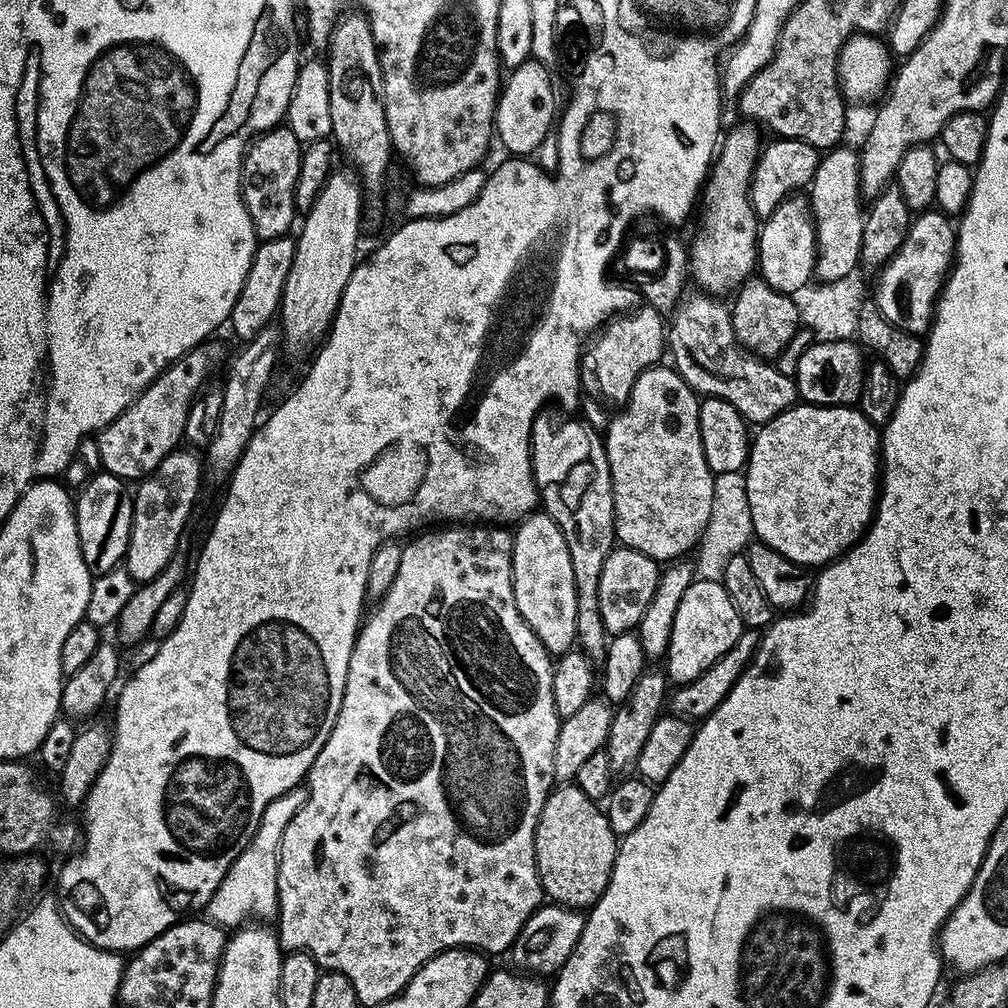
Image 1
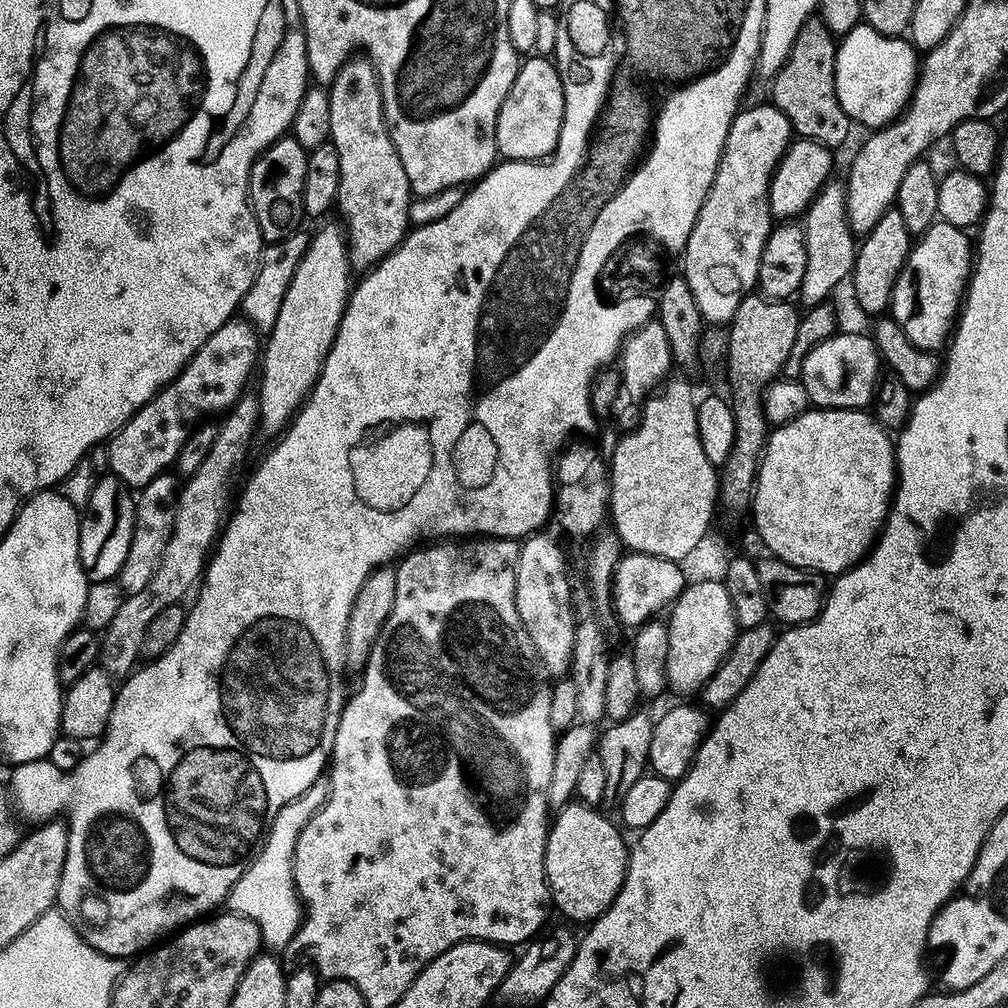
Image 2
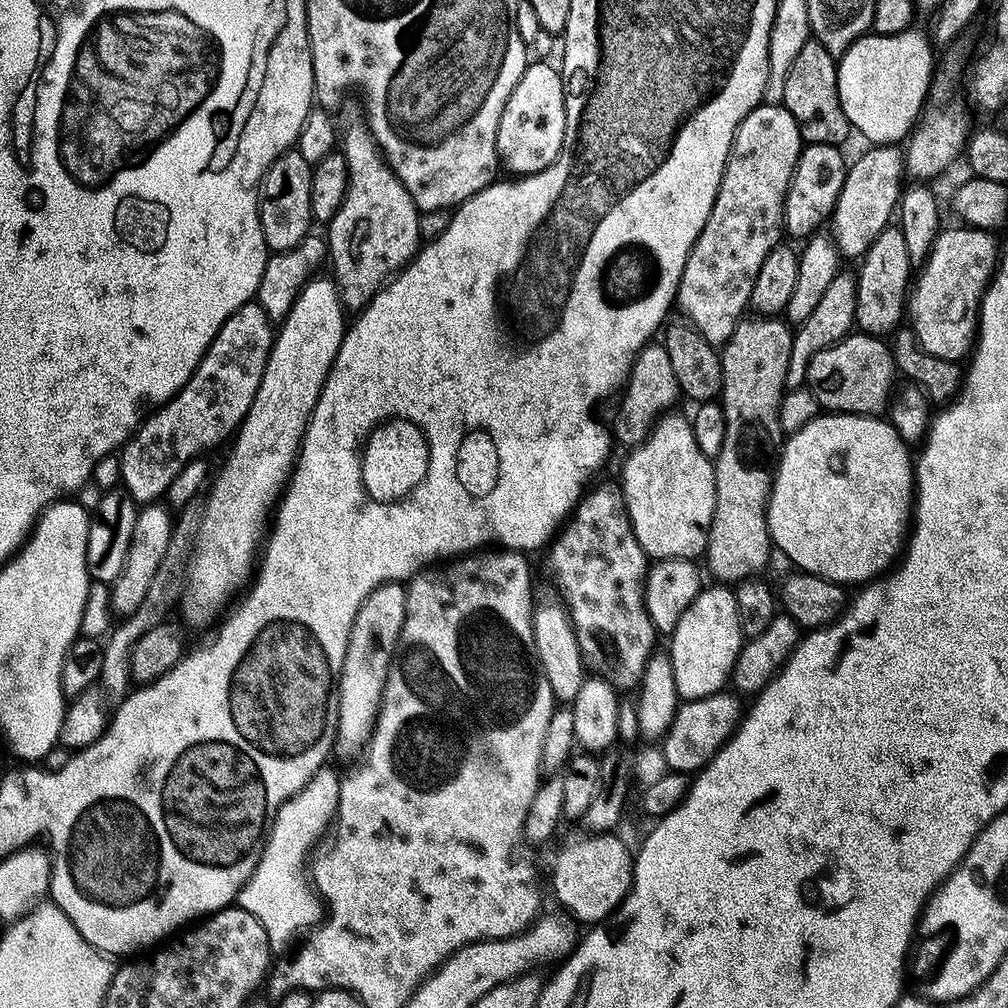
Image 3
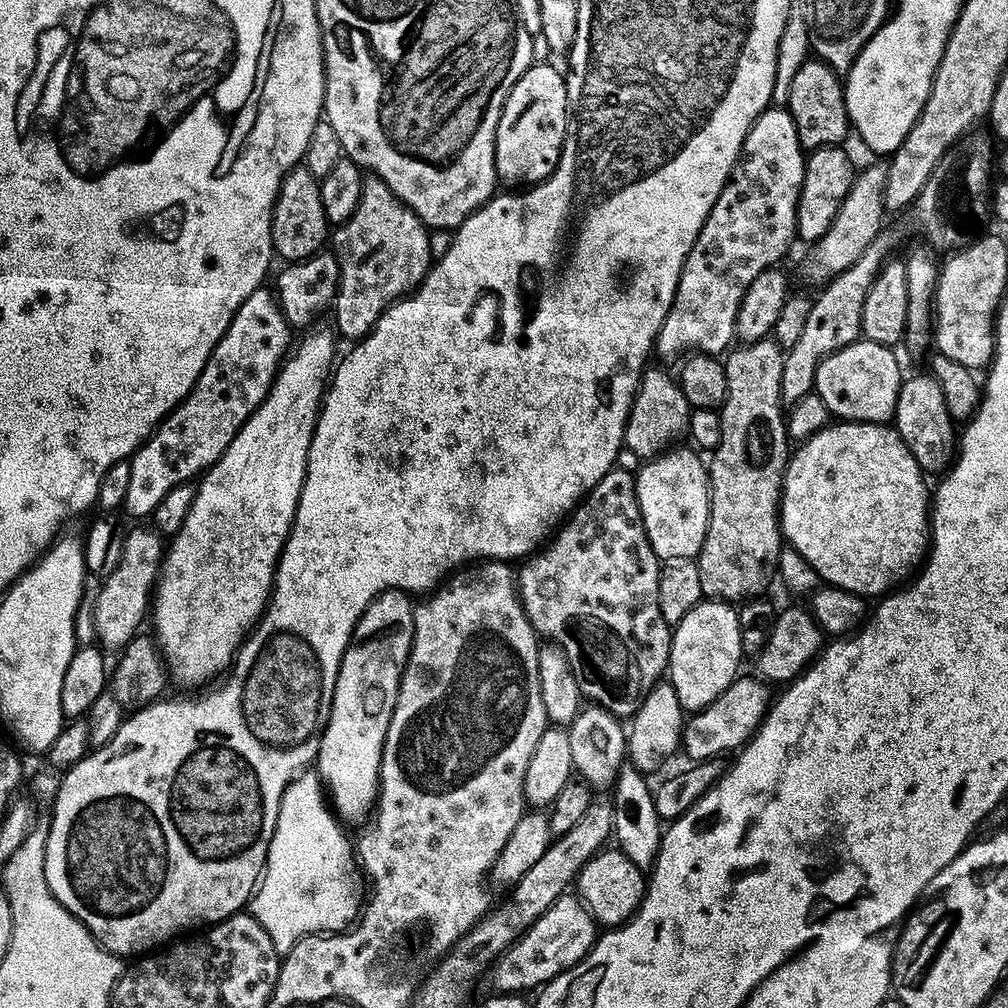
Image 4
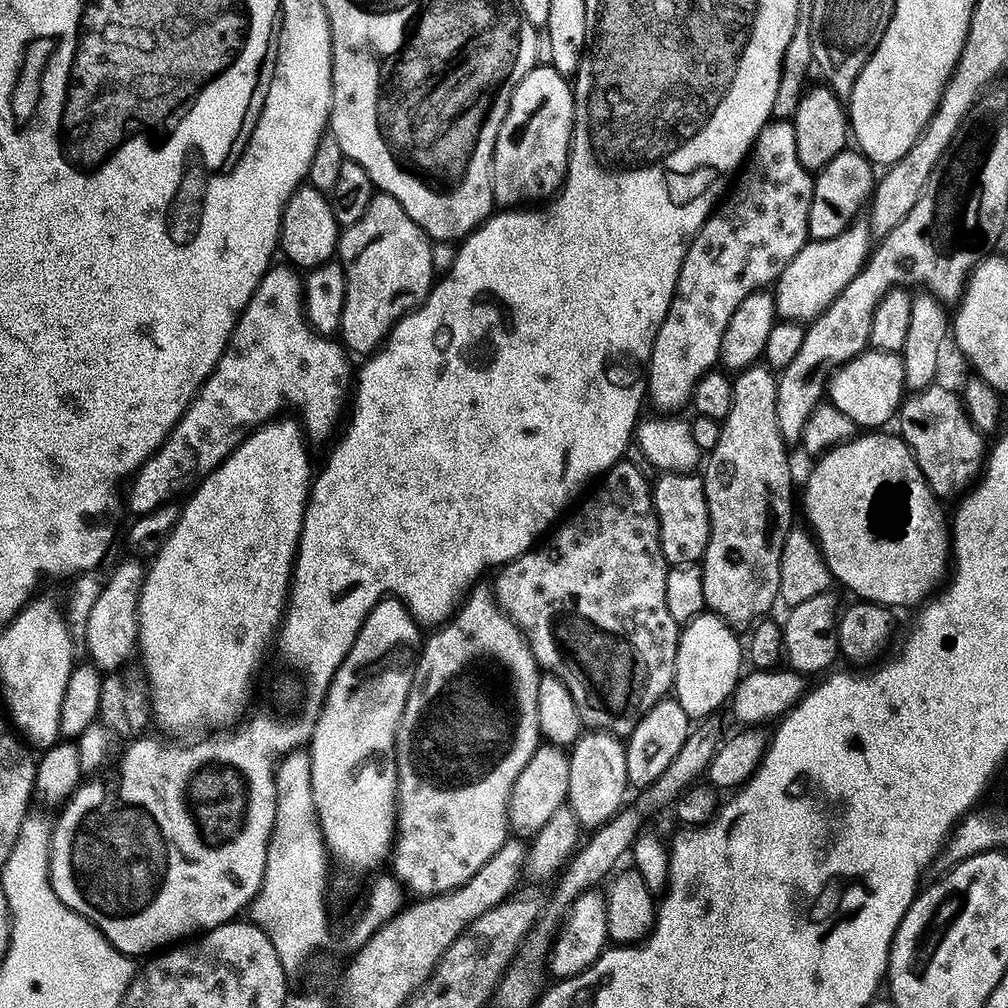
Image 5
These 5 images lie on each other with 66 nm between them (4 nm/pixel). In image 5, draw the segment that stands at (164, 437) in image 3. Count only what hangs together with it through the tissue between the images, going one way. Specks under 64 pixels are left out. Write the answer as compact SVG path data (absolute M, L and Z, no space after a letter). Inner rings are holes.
M287 263L278 264L269 267L268 272L258 282L250 302L244 307L242 315L236 319L228 345L224 347L214 370L208 375L204 385L196 391L196 397L188 404L174 430L164 439L163 446L131 477L128 508L133 517L175 501L179 492L187 493L212 473L251 432L255 432L260 425L268 423L269 420L279 417L283 408L296 408L295 415L309 441L324 440L332 431L337 431L336 423L340 420L340 411L343 408L345 411L346 401L354 384L354 364L352 368L351 362L348 361L349 353L343 343L335 339L327 340L326 337L320 336L324 334L314 330L309 324L304 314L304 285L301 273Z

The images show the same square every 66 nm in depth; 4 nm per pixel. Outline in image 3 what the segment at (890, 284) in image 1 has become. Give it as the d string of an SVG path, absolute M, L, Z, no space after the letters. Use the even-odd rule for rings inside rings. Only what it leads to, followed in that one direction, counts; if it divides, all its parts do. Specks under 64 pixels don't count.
M969 226L959 227L945 227L937 232L932 248L919 265L920 277L915 277L906 297L906 320L907 323L912 323L910 331L917 345L925 352L953 362L963 361L963 356L965 355L965 359L973 351L978 335L980 297L984 295L984 289L987 288L998 264L998 247L996 248L995 235L991 231Z

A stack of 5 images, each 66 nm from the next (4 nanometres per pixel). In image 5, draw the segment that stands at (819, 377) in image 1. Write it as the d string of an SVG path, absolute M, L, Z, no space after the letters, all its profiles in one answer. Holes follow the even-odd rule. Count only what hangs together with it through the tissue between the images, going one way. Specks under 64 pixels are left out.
M865 349L855 356L850 362L843 365L829 377L826 386L826 394L829 403L832 403L836 409L841 410L853 422L853 425L866 430L874 430L883 427L891 417L899 411L904 394L903 380L905 378L904 359L899 353L883 352L876 349Z

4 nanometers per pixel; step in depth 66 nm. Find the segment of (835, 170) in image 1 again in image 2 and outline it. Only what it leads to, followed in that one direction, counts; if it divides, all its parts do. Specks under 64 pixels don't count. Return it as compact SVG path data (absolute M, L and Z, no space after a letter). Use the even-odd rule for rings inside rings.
M829 180L824 183L805 211L805 218L806 222L804 221L802 227L806 242L806 269L798 300L803 307L809 308L823 303L833 293L838 283L845 281L851 275L854 267L858 242L845 214L843 181Z

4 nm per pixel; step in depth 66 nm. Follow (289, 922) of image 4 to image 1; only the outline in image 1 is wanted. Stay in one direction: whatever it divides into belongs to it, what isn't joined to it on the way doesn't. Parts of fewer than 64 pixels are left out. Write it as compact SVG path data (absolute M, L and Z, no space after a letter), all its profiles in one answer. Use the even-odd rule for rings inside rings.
M297 786L291 788L286 794L274 798L270 802L270 806L266 806L254 838L240 851L240 855L230 866L226 878L222 878L218 890L214 890L214 894L210 898L206 916L213 924L219 924L226 930L232 930L243 925L247 921L244 920L247 916L275 917L277 915L276 891L278 890L278 882L276 875L280 861L282 834L286 830L290 818L294 818L297 810L304 805L305 795L305 789Z

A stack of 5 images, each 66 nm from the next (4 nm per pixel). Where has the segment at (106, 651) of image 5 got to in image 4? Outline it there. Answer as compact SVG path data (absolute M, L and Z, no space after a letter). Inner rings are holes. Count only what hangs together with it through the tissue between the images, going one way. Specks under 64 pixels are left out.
M155 531L132 532L123 537L123 555L117 566L103 581L100 590L95 593L94 619L95 635L100 638L105 649L120 650L126 643L137 635L136 627L140 619L145 619L150 608L150 593L158 580L158 573L162 567L161 537Z

